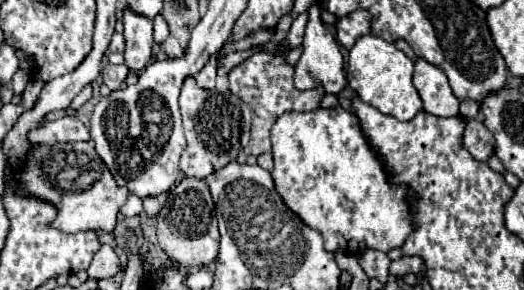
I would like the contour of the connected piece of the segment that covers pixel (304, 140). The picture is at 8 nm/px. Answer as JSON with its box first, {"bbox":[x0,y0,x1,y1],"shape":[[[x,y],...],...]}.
{"bbox":[271,106,415,256],"shape":[[[341,106],[329,110],[317,108],[311,112],[285,112],[271,128],[271,142],[275,160],[271,174],[275,178],[275,188],[287,206],[291,206],[291,210],[303,218],[303,222],[323,234],[325,248],[329,252],[339,248],[355,256],[359,256],[365,248],[389,252],[391,248],[403,246],[403,242],[415,230],[413,200],[409,200],[415,198],[415,192],[407,184],[391,182],[383,160],[369,144],[361,130],[361,122],[353,112],[347,112]]]}

